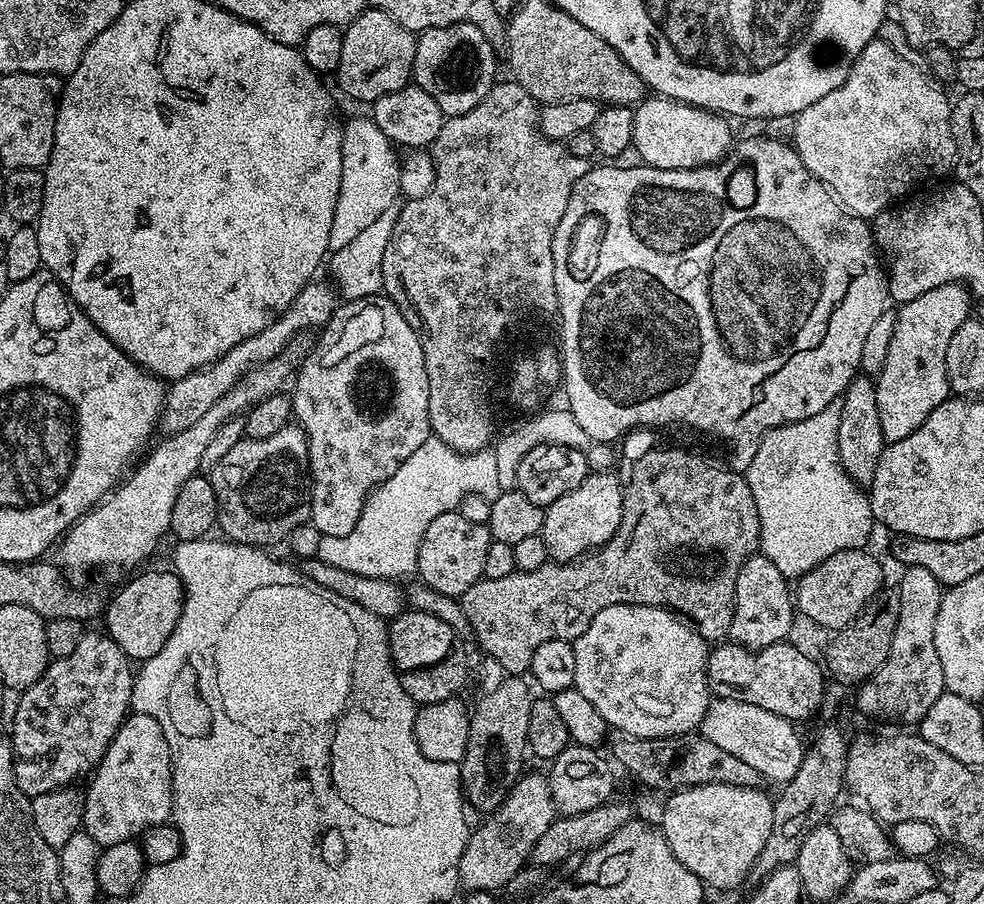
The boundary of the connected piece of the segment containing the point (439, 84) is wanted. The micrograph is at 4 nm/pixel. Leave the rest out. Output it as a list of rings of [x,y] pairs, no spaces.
[[[440,24],[416,36],[412,80],[416,87],[426,90],[426,94],[438,102],[445,117],[466,114],[466,110],[474,110],[497,83],[496,60],[498,54],[490,42],[486,42],[486,34],[482,34],[478,26]]]

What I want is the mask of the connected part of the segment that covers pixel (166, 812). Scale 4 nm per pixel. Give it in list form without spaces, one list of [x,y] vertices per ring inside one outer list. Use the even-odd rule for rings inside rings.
[[[132,712],[128,719],[125,720],[123,726],[114,734],[114,738],[110,742],[110,746],[104,752],[104,756],[96,765],[91,773],[88,788],[84,792],[84,823],[83,831],[90,834],[90,838],[101,849],[114,846],[118,842],[126,842],[127,840],[136,840],[143,836],[146,830],[150,830],[159,824],[169,823],[172,815],[172,755],[170,754],[170,746],[166,742],[166,734],[162,734],[162,726],[158,726],[158,722],[154,718],[150,718],[150,714],[142,714],[141,712]]]

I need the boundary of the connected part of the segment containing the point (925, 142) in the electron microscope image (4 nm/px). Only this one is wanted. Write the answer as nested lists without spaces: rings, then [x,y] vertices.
[[[884,38],[874,39],[862,54],[858,54],[846,82],[842,82],[838,90],[830,90],[826,98],[818,98],[818,102],[806,106],[806,110],[794,117],[796,125],[790,140],[806,170],[829,188],[846,211],[863,220],[871,221],[880,212],[903,201],[913,190],[939,181],[944,178],[939,176],[953,171],[956,162],[956,143],[952,137],[953,105],[944,97],[945,89],[921,72],[906,57],[899,56]]]

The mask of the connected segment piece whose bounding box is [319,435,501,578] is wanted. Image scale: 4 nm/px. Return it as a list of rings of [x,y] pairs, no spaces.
[[[431,435],[386,482],[382,482],[368,495],[368,501],[364,503],[364,512],[358,518],[358,526],[350,530],[345,536],[325,536],[320,542],[319,559],[330,562],[342,570],[350,570],[354,574],[363,576],[382,576],[385,578],[401,578],[407,572],[416,572],[418,562],[418,550],[422,546],[422,534],[426,534],[426,526],[438,518],[438,514],[455,512],[461,507],[464,496],[473,492],[481,496],[484,502],[497,500],[501,494],[498,486],[498,473],[496,459],[491,450],[483,452],[458,452],[455,448],[446,446],[437,436]]]

